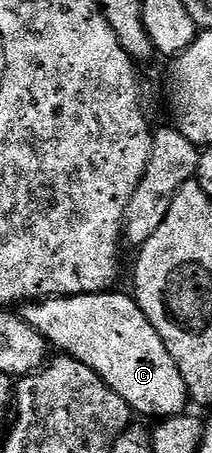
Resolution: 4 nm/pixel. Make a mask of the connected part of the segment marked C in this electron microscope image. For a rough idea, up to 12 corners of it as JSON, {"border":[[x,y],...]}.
{"border":[[132,294],[26,303],[50,348],[95,369],[138,416],[190,406]]}

